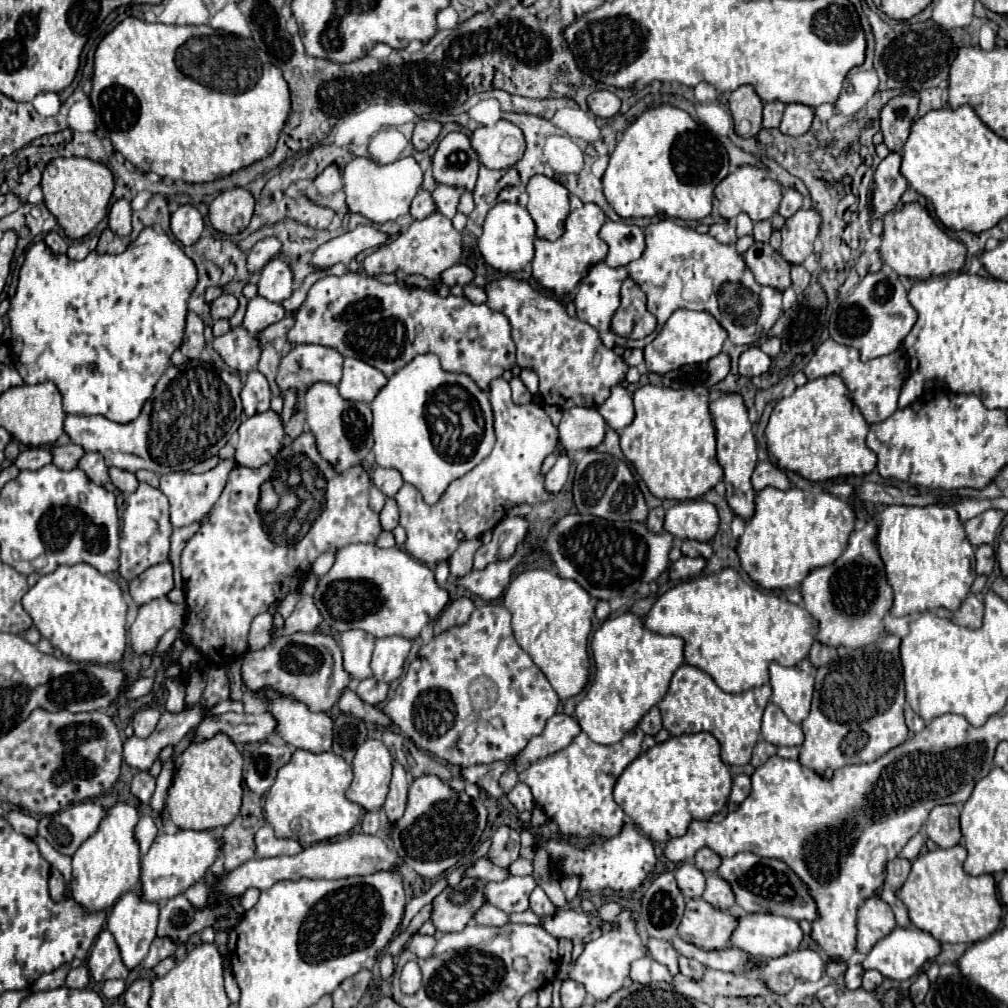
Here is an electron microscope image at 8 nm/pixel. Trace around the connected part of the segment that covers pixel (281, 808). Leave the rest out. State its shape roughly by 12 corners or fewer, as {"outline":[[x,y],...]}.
{"outline":[[296,750],[266,796],[266,822],[302,846],[344,836],[362,808],[352,766]]}

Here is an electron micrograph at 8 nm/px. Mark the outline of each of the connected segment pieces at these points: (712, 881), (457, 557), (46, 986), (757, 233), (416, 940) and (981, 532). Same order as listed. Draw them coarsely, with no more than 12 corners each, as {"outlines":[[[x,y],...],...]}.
{"outlines":[[[706,874],[702,900],[734,910],[734,892],[720,876]],[[462,538],[450,558],[450,574],[462,578],[472,570],[480,538]],[[70,964],[42,974],[32,992],[60,988],[70,972]],[[770,220],[754,224],[754,240],[768,242],[772,234]],[[416,932],[408,950],[418,958],[430,958],[436,938]],[[986,510],[964,522],[972,546],[992,544],[1006,514]]]}

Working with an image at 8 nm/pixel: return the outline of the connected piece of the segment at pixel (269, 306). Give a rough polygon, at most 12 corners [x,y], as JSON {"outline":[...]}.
{"outline":[[262,296],[248,302],[242,326],[250,334],[284,318],[284,308]]}

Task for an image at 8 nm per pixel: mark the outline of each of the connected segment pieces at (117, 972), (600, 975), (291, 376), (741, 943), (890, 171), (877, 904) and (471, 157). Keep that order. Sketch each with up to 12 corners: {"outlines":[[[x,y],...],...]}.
{"outlines":[[[102,930],[88,956],[96,982],[128,976],[116,940]],[[630,912],[556,978],[606,1000],[646,956]],[[298,344],[280,360],[276,384],[304,394],[338,384],[342,354]],[[746,914],[730,942],[756,958],[800,946],[802,930],[784,916]],[[890,152],[874,172],[872,212],[896,208],[908,188],[900,154]],[[880,898],[858,910],[856,950],[872,946],[896,928],[892,908]],[[466,134],[440,140],[438,184],[474,190],[480,160]]]}

